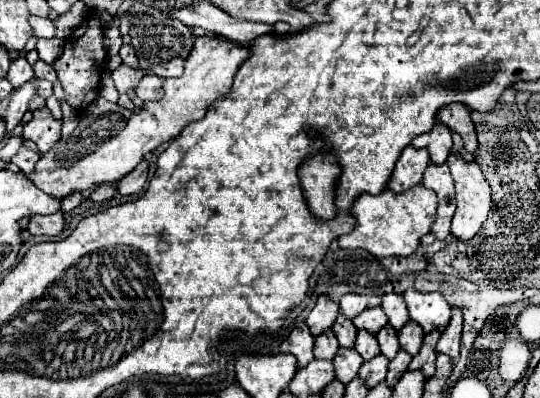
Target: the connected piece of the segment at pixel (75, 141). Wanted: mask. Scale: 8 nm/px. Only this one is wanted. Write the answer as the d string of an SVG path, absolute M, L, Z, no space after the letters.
M216 37L194 39L194 47L186 59L182 77L164 79L164 97L160 101L148 101L124 119L122 107L98 97L82 111L80 123L68 135L68 139L60 139L48 153L40 157L36 169L28 175L30 181L34 181L34 185L38 185L38 189L42 189L46 195L58 199L64 199L72 193L82 193L94 185L118 183L144 159L146 153L178 137L186 125L200 121L210 103L228 93L232 79L238 67L246 61L248 53L250 51L246 47L238 47L232 41L218 41Z

